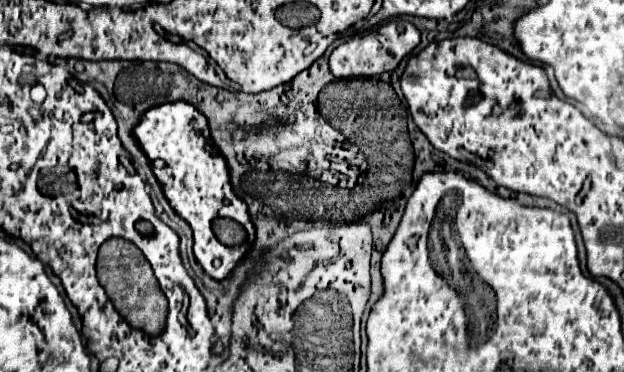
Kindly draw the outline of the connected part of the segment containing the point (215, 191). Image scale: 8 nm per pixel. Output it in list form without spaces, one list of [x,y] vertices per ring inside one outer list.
[[[172,102],[150,108],[142,114],[138,126],[134,128],[134,136],[140,148],[152,162],[152,170],[160,180],[164,194],[170,206],[190,224],[194,232],[194,256],[204,268],[204,272],[222,282],[228,280],[232,270],[242,262],[248,254],[248,246],[224,246],[214,236],[212,224],[216,218],[232,218],[240,222],[248,234],[256,234],[254,224],[248,214],[246,202],[234,192],[230,186],[230,170],[220,150],[210,138],[208,120],[188,102]]]

